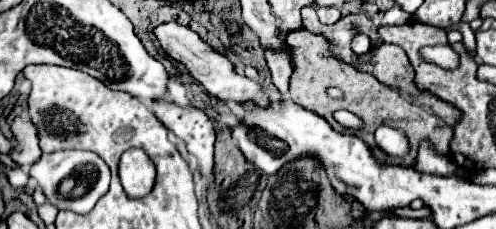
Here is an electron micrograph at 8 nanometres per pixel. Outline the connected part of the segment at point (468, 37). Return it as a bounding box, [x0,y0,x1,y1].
[445,23,476,55]

